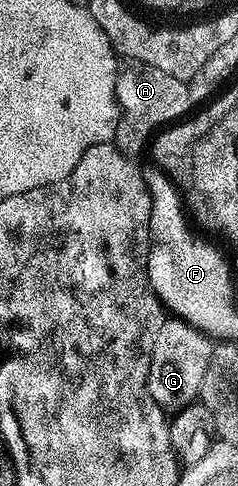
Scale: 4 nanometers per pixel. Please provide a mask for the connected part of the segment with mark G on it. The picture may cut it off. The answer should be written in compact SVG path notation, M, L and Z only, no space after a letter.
M164 317L161 332L157 332L157 340L153 344L153 356L149 366L147 391L151 399L164 412L178 412L192 405L199 398L212 353L212 339L197 327L184 322L181 317Z

